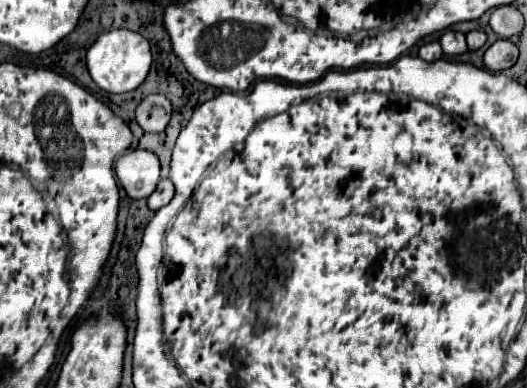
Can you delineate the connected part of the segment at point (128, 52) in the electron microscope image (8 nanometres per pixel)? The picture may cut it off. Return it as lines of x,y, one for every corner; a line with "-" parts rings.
117,29
103,33
87,51
87,69
91,79
107,93
125,93
137,89
151,67
151,47
145,37
139,33
127,31
127,29

